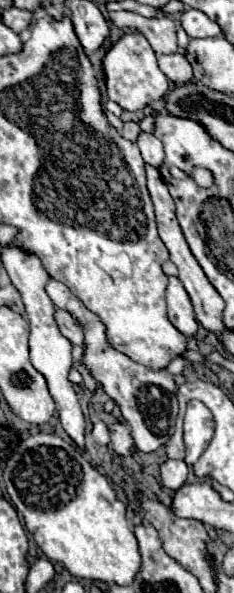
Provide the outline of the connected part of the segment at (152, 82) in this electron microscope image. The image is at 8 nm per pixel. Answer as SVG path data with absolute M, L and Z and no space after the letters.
M126 34L108 50L104 58L104 72L108 96L120 104L122 110L142 110L154 100L160 100L168 90L168 78L158 68L154 50L140 34Z

